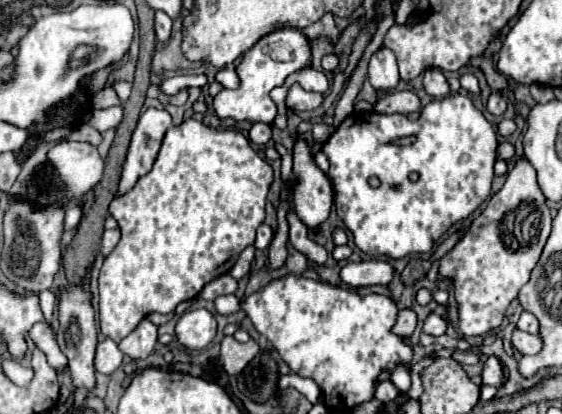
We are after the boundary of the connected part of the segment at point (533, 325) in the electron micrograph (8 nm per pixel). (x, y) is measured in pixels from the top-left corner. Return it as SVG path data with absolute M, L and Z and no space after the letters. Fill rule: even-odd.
M523 311L519 321L517 321L517 329L527 331L527 333L539 333L539 321L537 321L537 317L533 313Z

